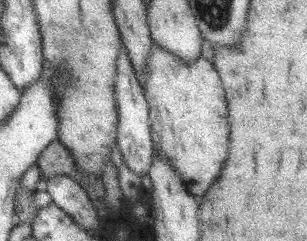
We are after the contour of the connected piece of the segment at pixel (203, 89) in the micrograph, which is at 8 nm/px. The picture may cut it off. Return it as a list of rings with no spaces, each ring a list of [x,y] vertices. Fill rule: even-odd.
[[[152,43],[152,50],[148,55],[147,81],[144,94],[149,104],[150,126],[154,151],[159,156],[165,156],[175,174],[181,182],[198,199],[202,199],[209,191],[229,157],[229,113],[227,113],[227,97],[222,79],[215,69],[214,63],[207,61],[203,56],[191,63],[178,59],[174,53],[162,49]]]

